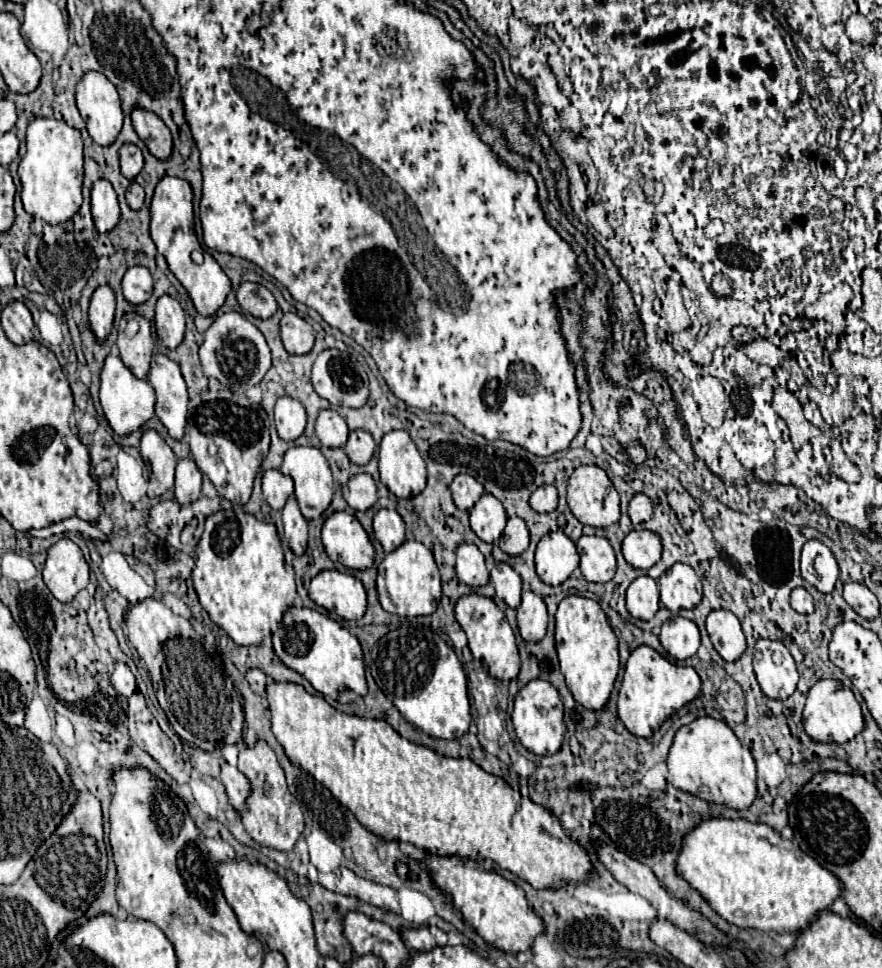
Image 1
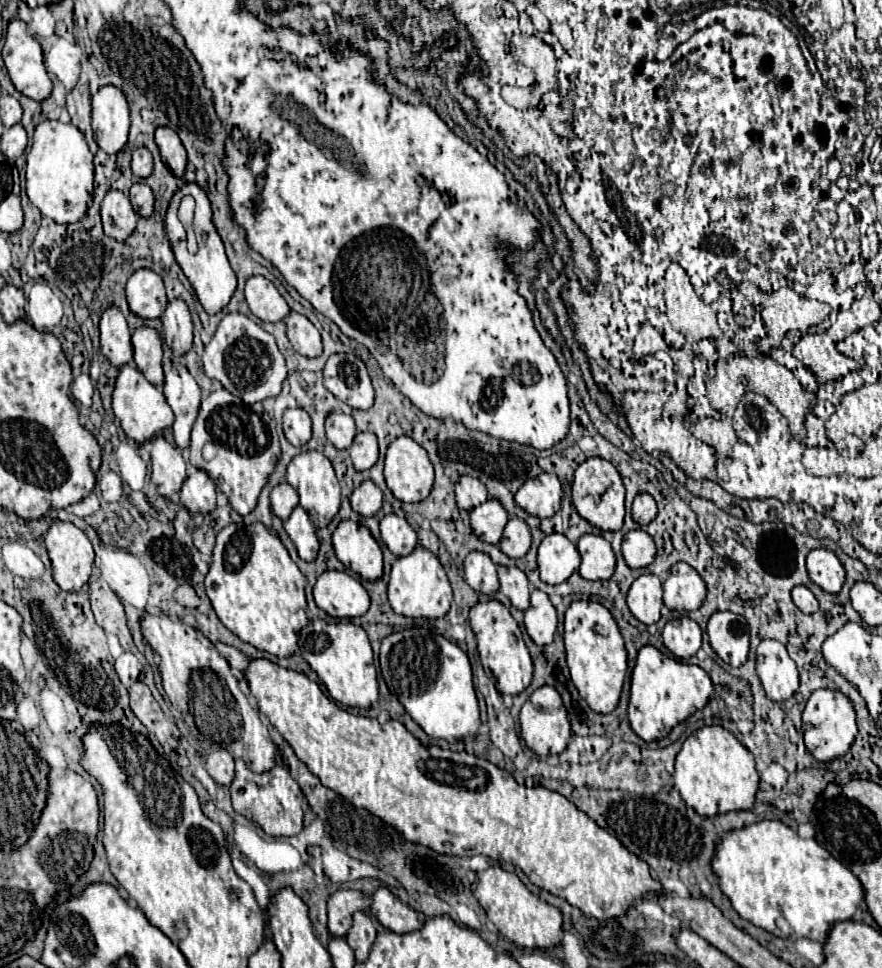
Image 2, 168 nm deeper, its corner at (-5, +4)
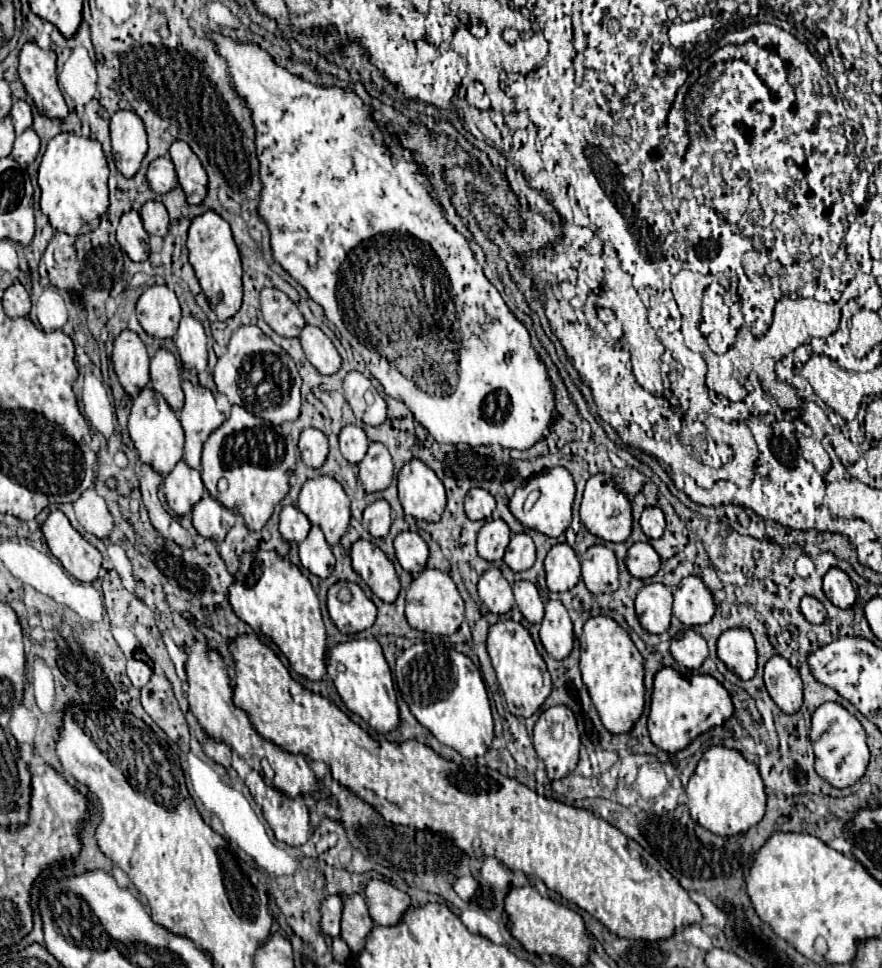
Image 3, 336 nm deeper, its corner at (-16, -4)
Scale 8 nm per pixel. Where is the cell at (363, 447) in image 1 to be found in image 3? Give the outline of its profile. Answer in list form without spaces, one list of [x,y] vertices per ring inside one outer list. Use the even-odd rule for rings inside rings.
[[[370,443],[366,457],[362,459],[360,467],[360,481],[366,493],[384,491],[394,477],[394,465],[388,449],[382,443]]]

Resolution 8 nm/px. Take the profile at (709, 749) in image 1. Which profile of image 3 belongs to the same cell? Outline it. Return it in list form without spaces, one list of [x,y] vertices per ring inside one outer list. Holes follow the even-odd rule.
[[[720,745],[710,747],[698,761],[694,775],[688,781],[686,793],[692,819],[720,837],[732,837],[744,833],[764,817],[766,793],[758,767],[750,765],[734,749],[726,749]]]

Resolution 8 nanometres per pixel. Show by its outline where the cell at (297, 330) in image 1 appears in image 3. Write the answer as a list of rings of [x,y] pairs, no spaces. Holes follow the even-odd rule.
[[[306,325],[300,333],[300,343],[308,361],[318,369],[320,375],[332,375],[340,369],[342,359],[334,343],[322,333],[322,329]]]

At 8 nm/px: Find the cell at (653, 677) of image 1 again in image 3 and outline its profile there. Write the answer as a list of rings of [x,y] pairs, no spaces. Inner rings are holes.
[[[664,667],[654,677],[654,693],[648,715],[648,731],[652,743],[666,751],[678,753],[688,747],[698,735],[722,725],[734,713],[730,693],[710,675],[680,675]]]

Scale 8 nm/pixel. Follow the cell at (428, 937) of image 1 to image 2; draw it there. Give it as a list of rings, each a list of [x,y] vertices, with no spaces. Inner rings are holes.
[[[381,887],[373,893],[373,915],[375,919],[391,929],[393,933],[413,933],[419,931],[425,925],[425,915],[407,907],[405,903],[401,903],[389,889]]]

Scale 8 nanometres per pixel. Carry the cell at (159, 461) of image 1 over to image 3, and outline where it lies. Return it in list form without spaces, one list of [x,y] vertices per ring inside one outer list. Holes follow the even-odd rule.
[[[178,461],[164,479],[164,495],[176,515],[190,515],[192,507],[204,497],[200,471],[188,467],[184,461]]]

